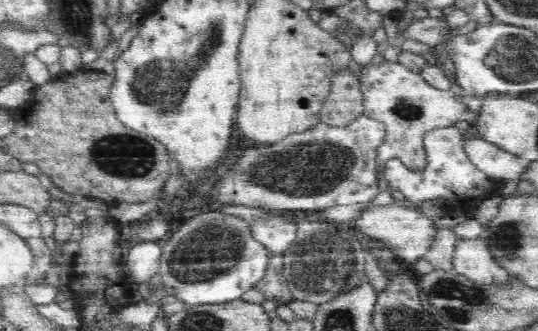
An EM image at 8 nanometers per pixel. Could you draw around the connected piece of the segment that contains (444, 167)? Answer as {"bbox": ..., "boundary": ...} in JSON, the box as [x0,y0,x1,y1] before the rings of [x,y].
{"bbox":[384,127,500,217],"boundary":[[[438,127],[428,131],[423,139],[424,154],[420,171],[407,167],[400,159],[388,159],[384,164],[384,179],[387,189],[398,196],[405,204],[423,203],[426,200],[444,201],[442,206],[446,215],[456,215],[462,212],[471,217],[473,209],[483,199],[499,195],[500,182],[495,182],[489,175],[468,158],[463,143],[464,135],[460,134],[459,127]]]}

